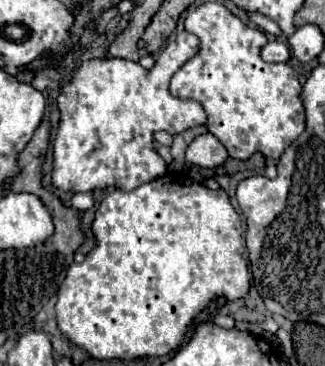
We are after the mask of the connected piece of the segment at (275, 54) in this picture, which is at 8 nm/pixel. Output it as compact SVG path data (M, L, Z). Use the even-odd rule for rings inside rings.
M272 41L262 49L262 59L268 63L286 63L290 59L290 49L286 43Z

